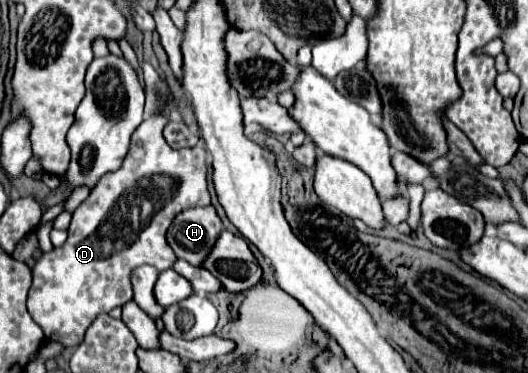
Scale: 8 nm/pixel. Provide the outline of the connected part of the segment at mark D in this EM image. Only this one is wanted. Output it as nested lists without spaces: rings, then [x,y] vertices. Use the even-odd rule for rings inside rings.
[[[159,112],[143,120],[131,140],[131,150],[117,172],[99,180],[89,198],[73,212],[67,242],[41,256],[33,268],[33,286],[27,310],[41,326],[45,340],[77,346],[85,330],[99,314],[131,300],[129,274],[133,268],[151,264],[169,270],[177,260],[165,240],[165,232],[177,212],[209,206],[207,152],[203,146],[173,150],[163,138],[167,118]]]

